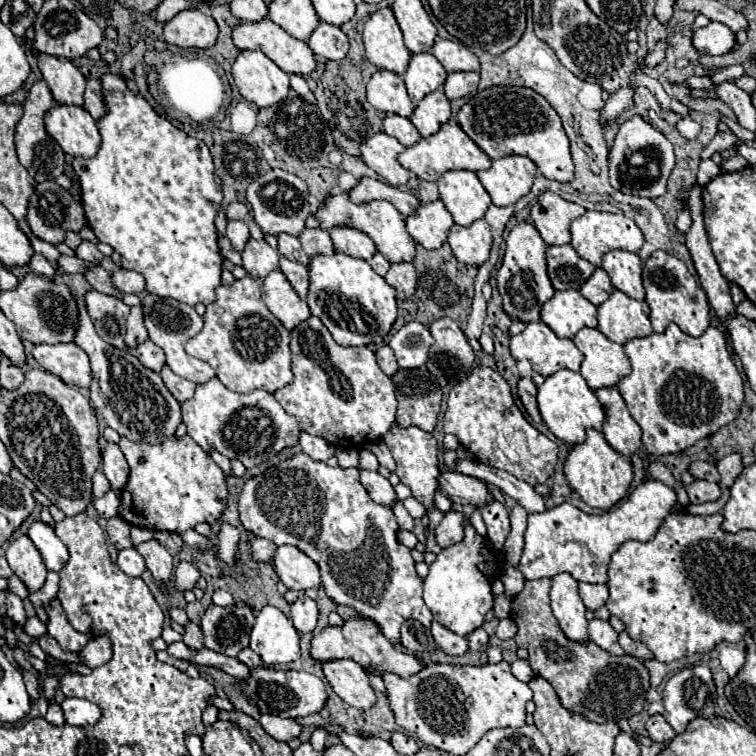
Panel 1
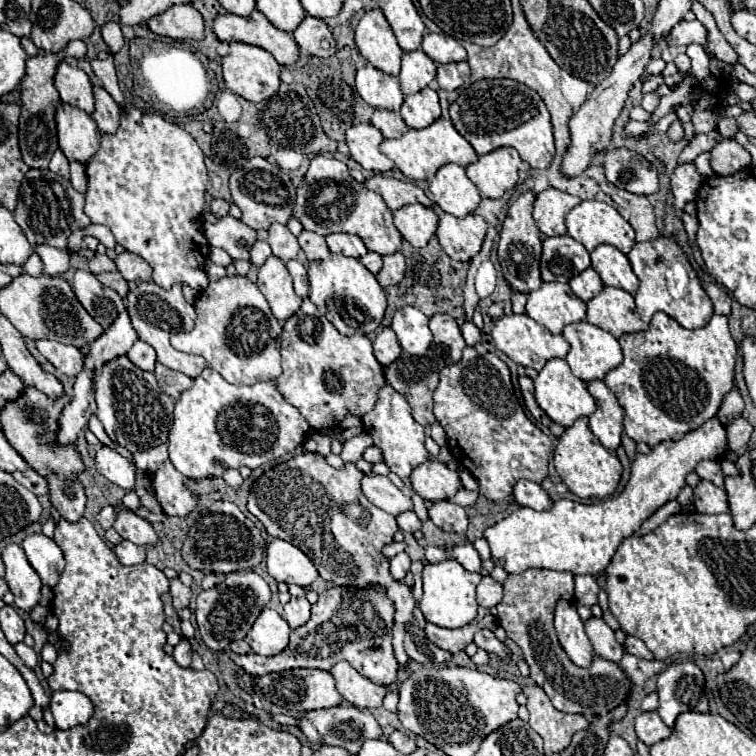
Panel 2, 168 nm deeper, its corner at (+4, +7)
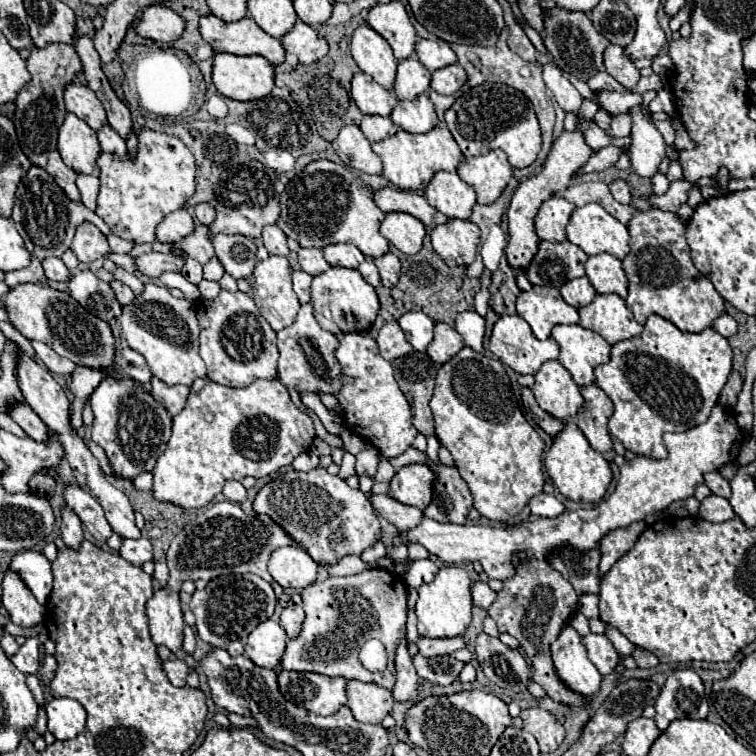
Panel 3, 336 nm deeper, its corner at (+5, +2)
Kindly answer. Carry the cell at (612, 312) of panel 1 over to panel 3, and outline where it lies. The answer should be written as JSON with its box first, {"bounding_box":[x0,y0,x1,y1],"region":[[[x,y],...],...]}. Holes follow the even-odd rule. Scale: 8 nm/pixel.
{"bounding_box":[580,294,642,344],"region":[[[598,294],[580,310],[580,326],[598,332],[608,344],[628,340],[642,334],[642,326],[634,320],[626,302],[616,294]]]}

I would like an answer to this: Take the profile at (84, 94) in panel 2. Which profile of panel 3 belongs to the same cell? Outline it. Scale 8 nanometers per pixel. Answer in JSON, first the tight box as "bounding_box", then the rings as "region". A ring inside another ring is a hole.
{"bounding_box":[64,82,106,130],"region":[[[70,82],[64,86],[64,102],[66,110],[84,120],[90,128],[100,130],[106,124],[106,112],[102,102],[98,102],[96,94],[78,82]]]}

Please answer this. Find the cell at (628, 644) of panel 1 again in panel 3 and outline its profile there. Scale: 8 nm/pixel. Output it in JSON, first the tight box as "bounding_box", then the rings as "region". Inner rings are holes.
{"bounding_box":[632,648,658,668],"region":[[[634,648],[632,658],[636,660],[638,668],[654,668],[654,666],[658,666],[658,658],[654,654],[642,650],[642,648]]]}

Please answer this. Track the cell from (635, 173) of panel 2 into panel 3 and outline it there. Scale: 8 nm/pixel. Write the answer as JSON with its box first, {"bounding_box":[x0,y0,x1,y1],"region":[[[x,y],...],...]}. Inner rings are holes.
{"bounding_box":[610,178,632,204],"region":[[[616,178],[612,184],[610,184],[610,192],[612,196],[622,202],[622,204],[630,204],[632,202],[632,188],[630,184],[624,180],[624,178]]]}

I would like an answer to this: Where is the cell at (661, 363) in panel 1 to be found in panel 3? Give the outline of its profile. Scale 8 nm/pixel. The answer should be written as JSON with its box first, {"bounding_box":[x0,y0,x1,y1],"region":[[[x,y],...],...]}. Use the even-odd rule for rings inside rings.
{"bounding_box":[594,314,732,458],"region":[[[652,314],[646,320],[644,332],[640,336],[614,344],[610,362],[594,370],[596,384],[614,402],[614,414],[608,422],[610,434],[618,438],[626,450],[632,450],[648,458],[666,456],[662,440],[666,432],[686,432],[708,420],[730,372],[732,372],[732,348],[722,334],[718,334],[714,328],[706,328],[698,334],[682,332],[672,322],[664,320],[658,314]]]}

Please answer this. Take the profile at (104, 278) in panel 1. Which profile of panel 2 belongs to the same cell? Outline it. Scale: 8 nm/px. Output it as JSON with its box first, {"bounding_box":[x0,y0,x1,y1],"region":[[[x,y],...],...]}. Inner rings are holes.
{"bounding_box":[97,271,129,297],"region":[[[115,271],[115,273],[99,273],[97,279],[99,279],[103,285],[115,289],[121,297],[125,297],[125,295],[129,293],[129,285],[127,285],[127,281],[125,281],[117,271]]]}

